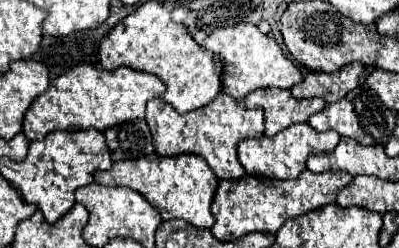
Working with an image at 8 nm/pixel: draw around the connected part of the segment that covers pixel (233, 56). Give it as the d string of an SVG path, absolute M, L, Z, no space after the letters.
M239 23L225 29L215 29L201 45L203 49L221 55L223 71L225 73L243 73L245 71L245 89L223 89L233 99L243 99L247 93L259 89L259 87L279 87L279 89L291 89L293 85L303 81L301 71L283 55L277 41L269 35L263 35L255 25Z

